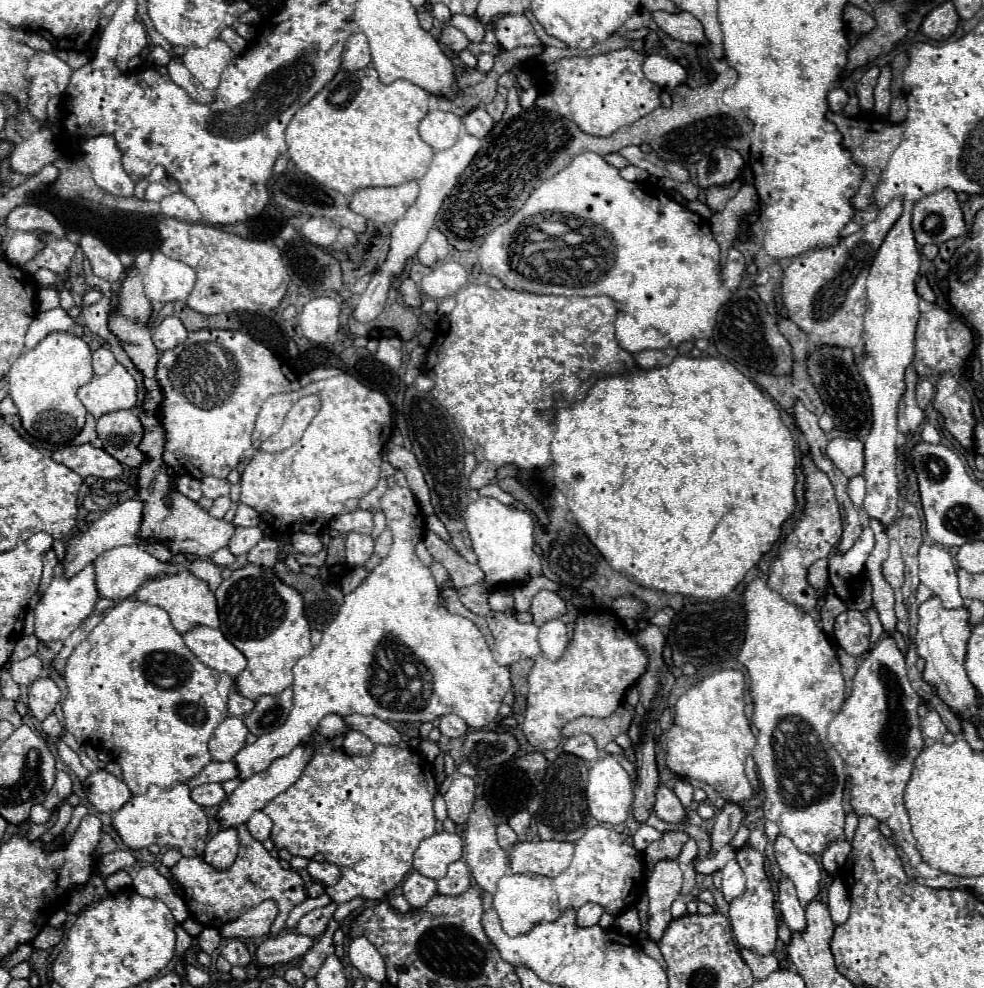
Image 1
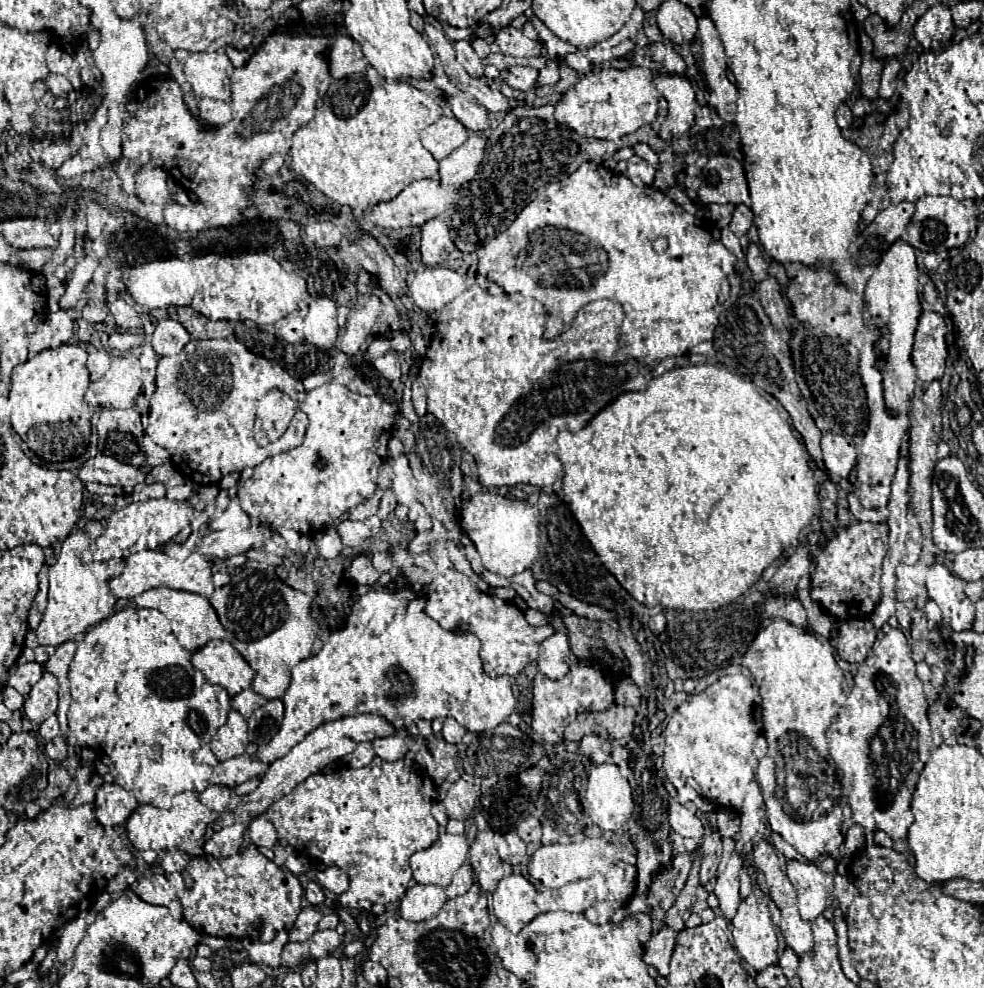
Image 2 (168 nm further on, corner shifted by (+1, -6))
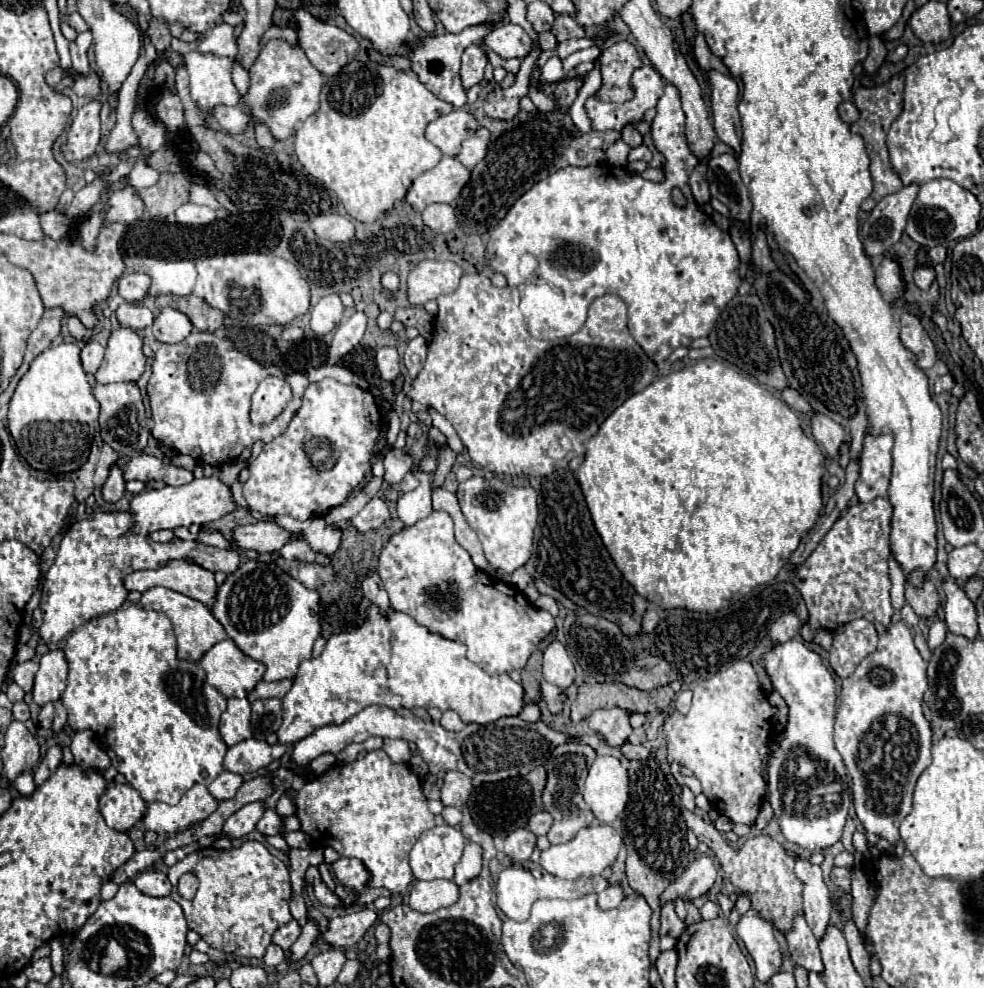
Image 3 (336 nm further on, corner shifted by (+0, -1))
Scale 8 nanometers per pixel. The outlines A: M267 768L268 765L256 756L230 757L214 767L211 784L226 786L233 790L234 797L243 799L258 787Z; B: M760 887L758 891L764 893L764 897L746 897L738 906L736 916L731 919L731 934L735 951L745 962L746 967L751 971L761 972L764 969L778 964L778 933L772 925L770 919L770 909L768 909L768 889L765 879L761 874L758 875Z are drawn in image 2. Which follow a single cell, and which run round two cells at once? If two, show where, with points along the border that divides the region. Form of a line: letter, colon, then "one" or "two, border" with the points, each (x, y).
A: two, border (260, 776), (255, 775), (244, 780), (233, 790)
B: one

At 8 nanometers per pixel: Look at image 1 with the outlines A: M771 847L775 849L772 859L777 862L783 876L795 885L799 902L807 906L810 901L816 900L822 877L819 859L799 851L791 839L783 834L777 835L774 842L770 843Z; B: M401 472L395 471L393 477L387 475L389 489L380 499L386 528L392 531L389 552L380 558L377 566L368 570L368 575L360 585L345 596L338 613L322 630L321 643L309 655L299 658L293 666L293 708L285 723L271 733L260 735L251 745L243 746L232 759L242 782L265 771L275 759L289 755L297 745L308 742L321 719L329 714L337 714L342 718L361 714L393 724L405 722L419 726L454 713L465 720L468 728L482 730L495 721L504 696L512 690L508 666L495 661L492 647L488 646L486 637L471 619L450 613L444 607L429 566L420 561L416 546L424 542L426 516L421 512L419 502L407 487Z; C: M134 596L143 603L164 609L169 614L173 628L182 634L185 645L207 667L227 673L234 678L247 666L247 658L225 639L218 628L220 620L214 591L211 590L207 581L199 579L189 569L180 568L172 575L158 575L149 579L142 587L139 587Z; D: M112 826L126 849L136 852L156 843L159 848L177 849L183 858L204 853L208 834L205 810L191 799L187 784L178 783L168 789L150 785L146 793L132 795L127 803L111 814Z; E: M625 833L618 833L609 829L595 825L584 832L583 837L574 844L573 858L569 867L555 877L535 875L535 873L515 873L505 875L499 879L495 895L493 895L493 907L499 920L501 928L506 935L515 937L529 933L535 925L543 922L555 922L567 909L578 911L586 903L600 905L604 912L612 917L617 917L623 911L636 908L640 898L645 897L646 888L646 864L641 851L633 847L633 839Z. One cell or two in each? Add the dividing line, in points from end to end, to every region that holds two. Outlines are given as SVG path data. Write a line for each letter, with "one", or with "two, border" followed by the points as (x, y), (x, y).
A: one
B: one
C: two, border (217, 628), (205, 624), (195, 624), (182, 634)
D: one
E: one

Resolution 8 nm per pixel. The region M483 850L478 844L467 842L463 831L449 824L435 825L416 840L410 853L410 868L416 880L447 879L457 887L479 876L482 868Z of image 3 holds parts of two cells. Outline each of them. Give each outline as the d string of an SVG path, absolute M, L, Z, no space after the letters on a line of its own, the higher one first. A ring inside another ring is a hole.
M446 823L423 832L410 853L414 879L452 880L466 843L463 831Z
M467 842L460 862L455 866L454 878L457 887L463 886L469 880L479 876L482 868L483 850L478 844Z

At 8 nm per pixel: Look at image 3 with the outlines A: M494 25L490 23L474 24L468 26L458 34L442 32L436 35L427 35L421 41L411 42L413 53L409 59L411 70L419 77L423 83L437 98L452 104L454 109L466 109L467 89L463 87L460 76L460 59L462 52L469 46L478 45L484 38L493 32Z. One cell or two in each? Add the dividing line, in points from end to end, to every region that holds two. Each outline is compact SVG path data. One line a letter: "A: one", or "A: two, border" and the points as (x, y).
A: one

